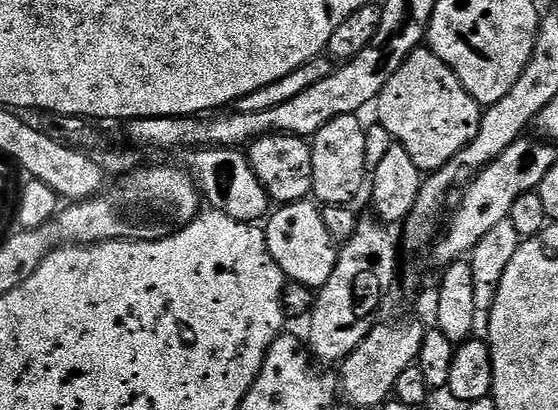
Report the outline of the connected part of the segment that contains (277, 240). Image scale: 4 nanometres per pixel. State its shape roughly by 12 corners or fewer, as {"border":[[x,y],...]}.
{"border":[[312,200],[273,209],[263,227],[285,279],[319,291],[337,243]]}

